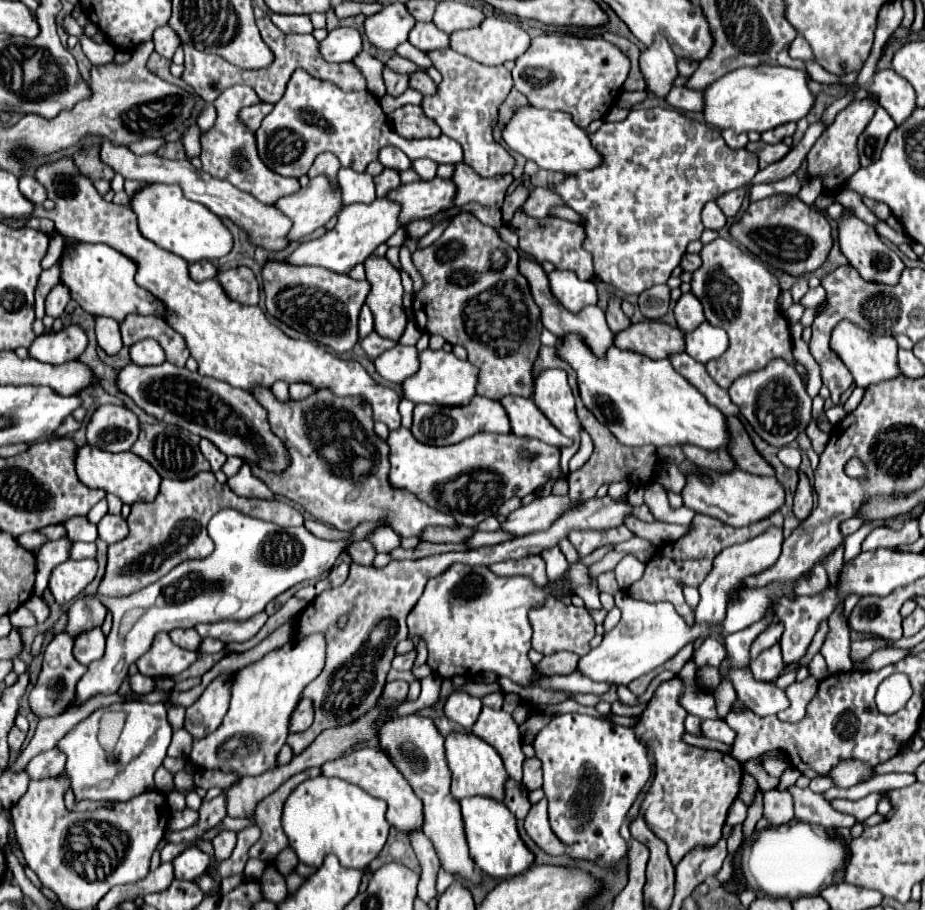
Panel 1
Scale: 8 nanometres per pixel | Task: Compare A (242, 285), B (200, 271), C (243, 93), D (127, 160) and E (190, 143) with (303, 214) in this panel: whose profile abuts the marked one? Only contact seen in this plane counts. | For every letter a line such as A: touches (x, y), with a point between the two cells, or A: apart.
A: apart
B: apart
C: touches (285, 195)
D: touches (285, 217)
E: apart

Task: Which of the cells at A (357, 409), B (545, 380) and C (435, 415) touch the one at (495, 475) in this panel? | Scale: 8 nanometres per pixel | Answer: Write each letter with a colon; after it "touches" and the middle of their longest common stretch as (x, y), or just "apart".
A: touches (413, 493)
B: touches (559, 462)
C: touches (458, 441)

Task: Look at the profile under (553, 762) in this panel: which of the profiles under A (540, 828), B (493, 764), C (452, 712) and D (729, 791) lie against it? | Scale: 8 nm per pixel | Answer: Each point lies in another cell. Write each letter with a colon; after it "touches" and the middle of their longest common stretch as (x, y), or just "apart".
A: touches (551, 826)
B: apart
C: apart
D: touches (640, 740)

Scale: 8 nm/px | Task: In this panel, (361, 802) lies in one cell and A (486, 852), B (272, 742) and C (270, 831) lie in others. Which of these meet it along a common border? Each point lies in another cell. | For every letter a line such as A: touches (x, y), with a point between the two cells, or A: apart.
A: apart
B: apart
C: touches (285, 802)

